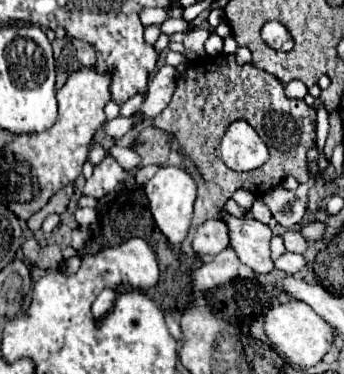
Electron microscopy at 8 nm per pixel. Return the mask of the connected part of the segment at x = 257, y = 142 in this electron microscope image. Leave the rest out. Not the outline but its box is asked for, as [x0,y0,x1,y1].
[221,121,268,173]

